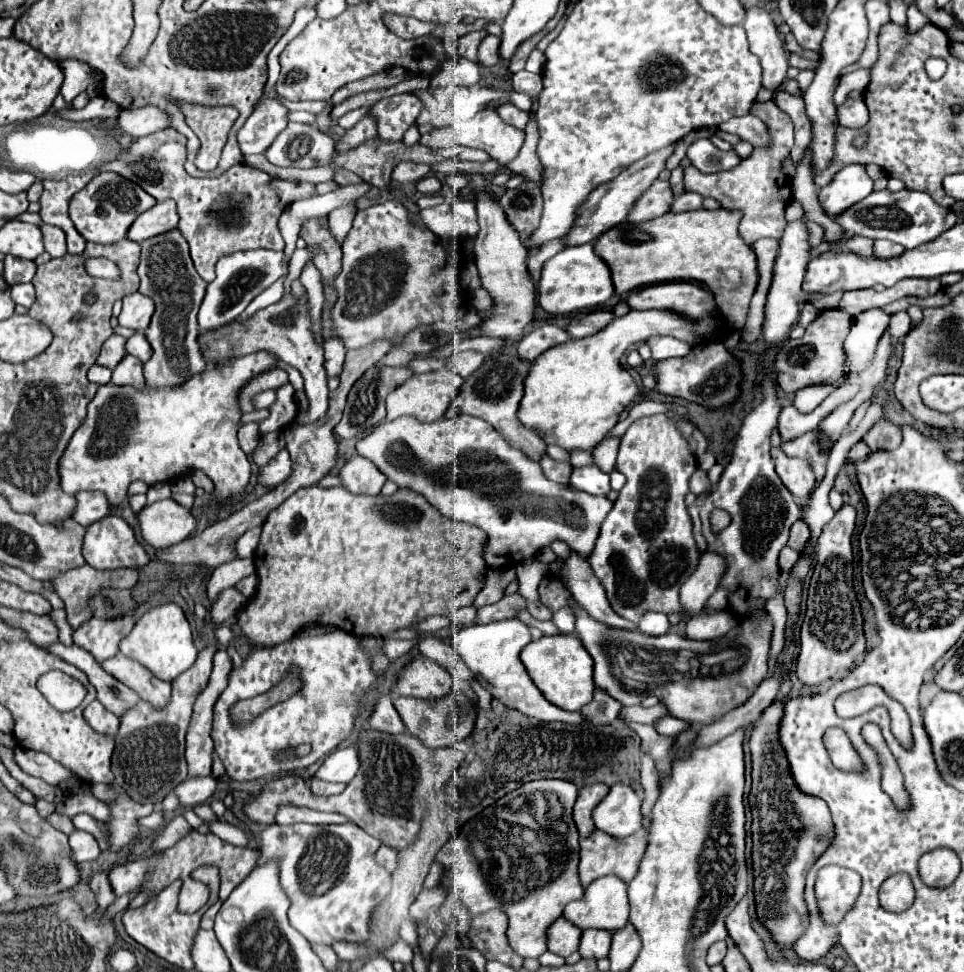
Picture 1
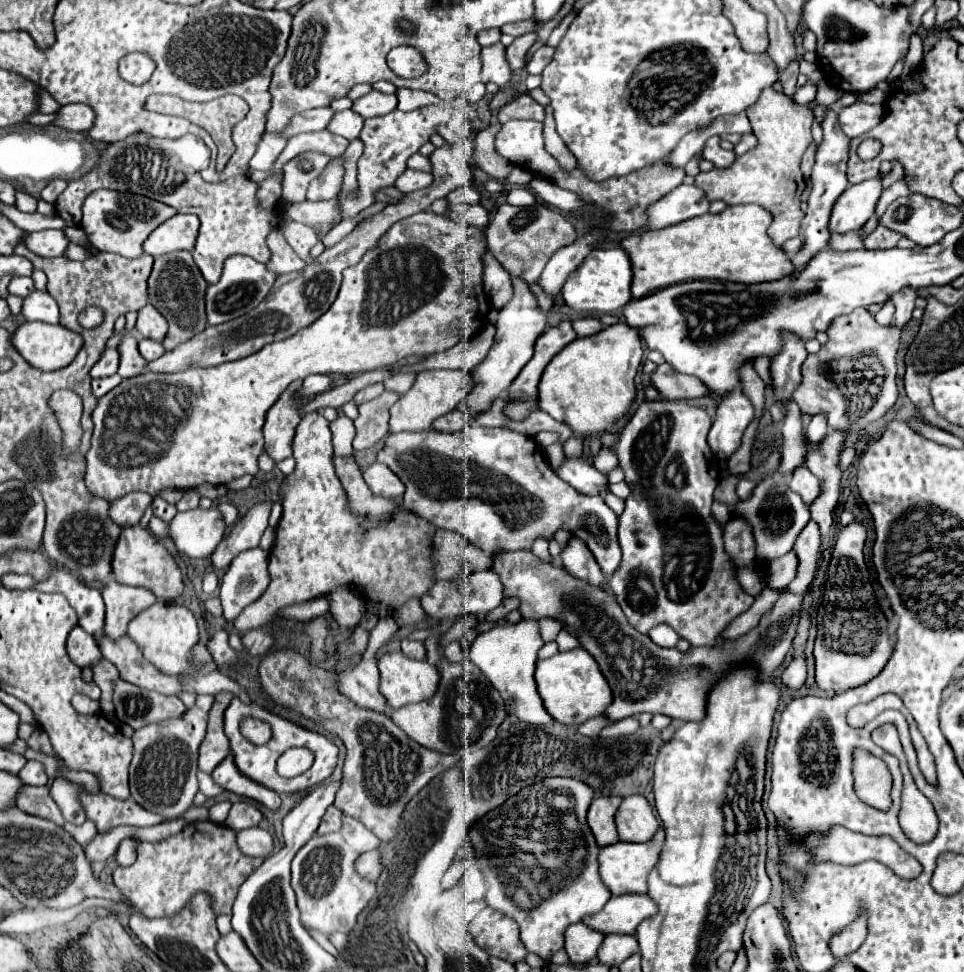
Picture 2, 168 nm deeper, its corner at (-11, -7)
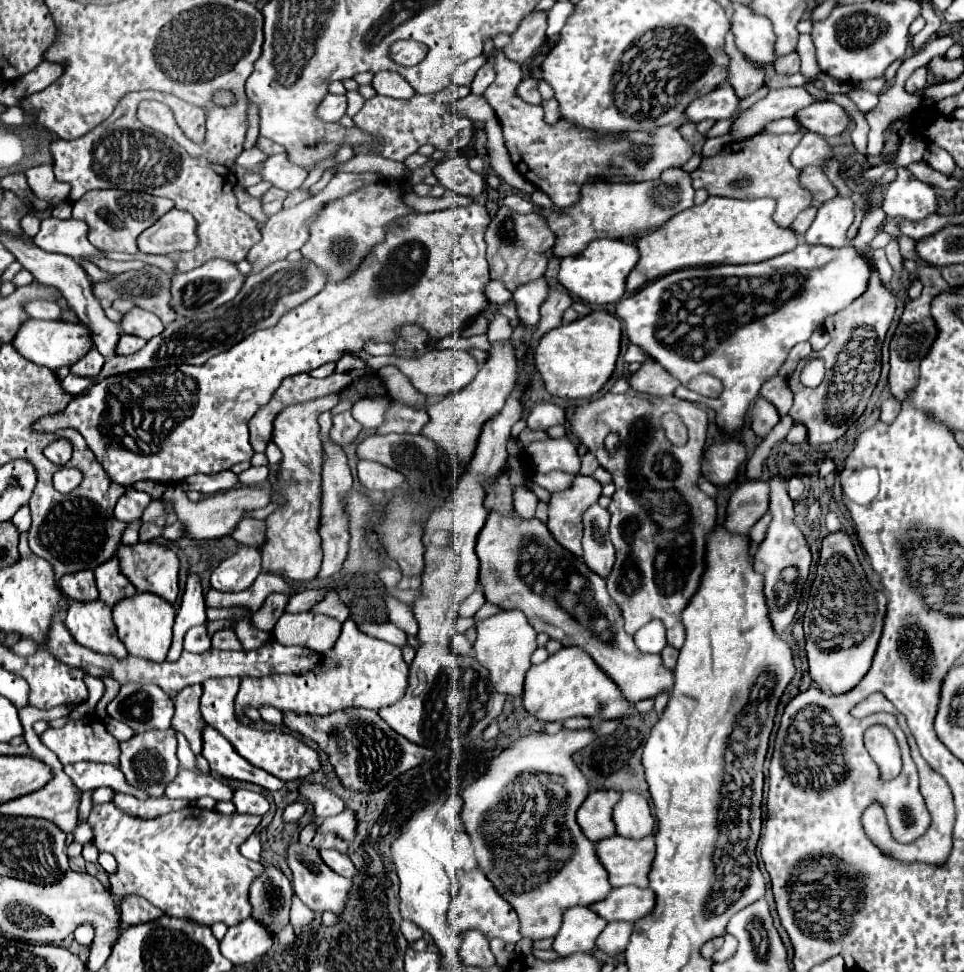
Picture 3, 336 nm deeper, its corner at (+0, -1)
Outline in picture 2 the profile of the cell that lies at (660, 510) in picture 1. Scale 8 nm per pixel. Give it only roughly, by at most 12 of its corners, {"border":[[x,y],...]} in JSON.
{"border":[[644,401],[610,591],[714,647],[754,601],[712,517],[712,419]]}

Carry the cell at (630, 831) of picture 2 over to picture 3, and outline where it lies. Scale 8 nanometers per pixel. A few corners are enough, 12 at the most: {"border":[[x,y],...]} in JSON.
{"border":[[621,793],[613,807],[617,835],[641,839],[655,827],[639,793]]}

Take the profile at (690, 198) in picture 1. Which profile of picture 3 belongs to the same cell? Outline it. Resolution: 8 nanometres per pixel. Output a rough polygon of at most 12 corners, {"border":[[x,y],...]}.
{"border":[[683,169],[587,183],[565,217],[543,215],[557,257],[637,237],[693,207]]}

